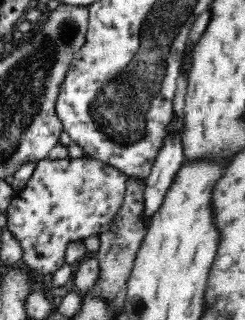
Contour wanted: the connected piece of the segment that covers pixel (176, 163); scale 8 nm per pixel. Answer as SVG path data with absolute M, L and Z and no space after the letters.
M175 114L166 126L166 135L157 151L151 172L146 178L146 216L151 217L163 202L167 188L173 183L179 167L187 161L186 147L183 144L184 114Z

